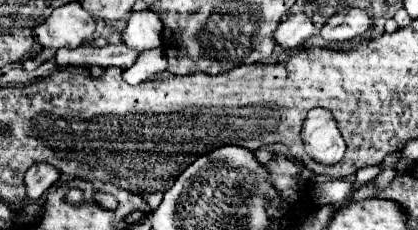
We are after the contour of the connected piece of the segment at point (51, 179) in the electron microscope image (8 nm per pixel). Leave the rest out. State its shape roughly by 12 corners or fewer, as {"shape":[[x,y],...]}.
{"shape":[[37,164],[25,174],[31,200],[39,200],[57,180],[51,164]]}

